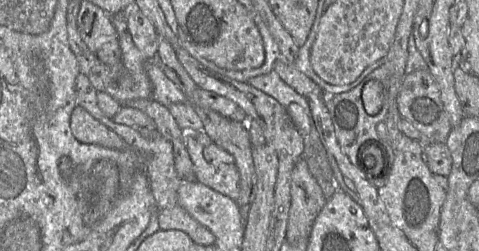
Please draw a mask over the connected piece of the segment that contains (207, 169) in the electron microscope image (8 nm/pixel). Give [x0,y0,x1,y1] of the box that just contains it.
[185,132,240,202]

